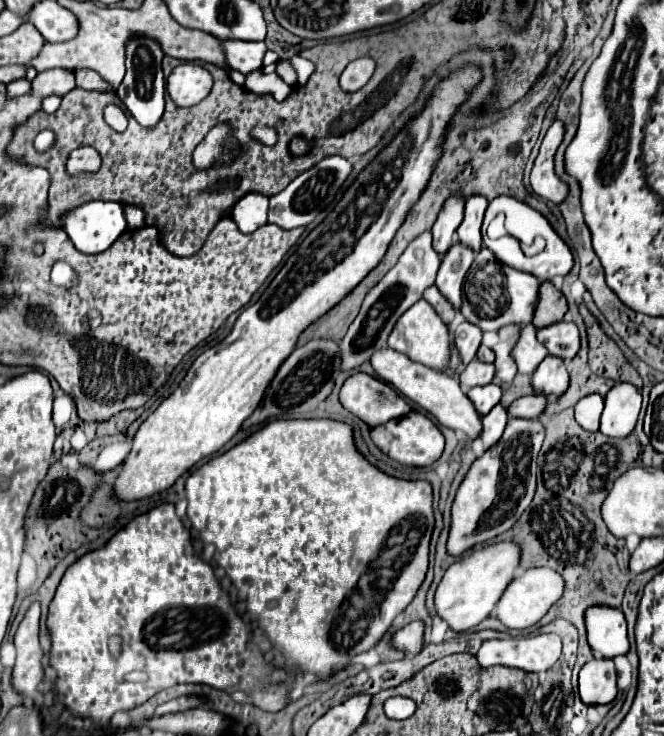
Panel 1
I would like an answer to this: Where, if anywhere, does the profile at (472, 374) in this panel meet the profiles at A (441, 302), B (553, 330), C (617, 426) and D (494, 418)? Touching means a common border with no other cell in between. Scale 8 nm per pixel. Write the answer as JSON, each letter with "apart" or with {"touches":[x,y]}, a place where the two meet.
{"A":"apart","B":"apart","C":"apart","D":"apart"}

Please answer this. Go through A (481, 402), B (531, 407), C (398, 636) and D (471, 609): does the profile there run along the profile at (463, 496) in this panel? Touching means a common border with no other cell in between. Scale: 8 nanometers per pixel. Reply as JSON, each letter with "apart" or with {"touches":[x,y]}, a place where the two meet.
{"A":"apart","B":{"touches":[522,417]},"C":"apart","D":{"touches":[472,549]}}

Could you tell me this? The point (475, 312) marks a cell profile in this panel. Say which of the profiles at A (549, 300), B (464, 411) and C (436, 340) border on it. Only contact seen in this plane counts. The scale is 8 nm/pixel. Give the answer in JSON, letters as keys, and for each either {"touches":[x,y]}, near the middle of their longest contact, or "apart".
{"A":{"touches":[535,303]},"B":"apart","C":"apart"}

